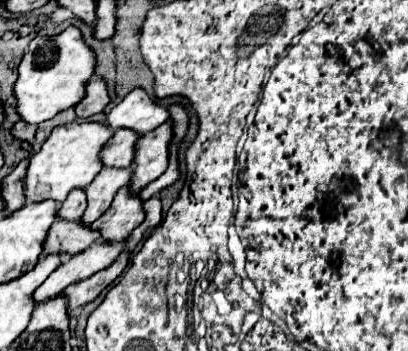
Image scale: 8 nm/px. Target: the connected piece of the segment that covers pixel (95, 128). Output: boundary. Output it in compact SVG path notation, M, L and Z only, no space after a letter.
M74 120L62 126L56 126L42 150L30 158L28 174L24 180L26 198L32 202L40 202L46 198L64 202L68 192L74 188L86 188L94 176L102 170L102 160L98 160L98 152L102 152L102 144L114 136L114 128L106 128L106 122L90 122L90 120Z

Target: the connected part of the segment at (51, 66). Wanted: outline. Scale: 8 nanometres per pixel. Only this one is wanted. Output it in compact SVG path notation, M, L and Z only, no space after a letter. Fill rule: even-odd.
M68 26L56 36L36 36L20 62L20 76L14 86L20 116L30 124L38 124L50 120L66 108L76 106L78 100L82 100L86 84L94 74L94 64L94 50L86 46L84 36L76 26Z

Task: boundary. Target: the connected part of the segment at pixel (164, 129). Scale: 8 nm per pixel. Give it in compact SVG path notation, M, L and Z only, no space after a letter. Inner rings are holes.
M168 120L166 124L154 128L138 140L136 156L134 156L134 174L132 174L132 190L140 192L146 184L156 180L168 168L168 148L174 138L174 122Z

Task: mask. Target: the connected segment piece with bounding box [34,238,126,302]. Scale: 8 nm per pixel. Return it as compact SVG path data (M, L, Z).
M102 238L96 240L86 252L78 252L78 256L70 256L70 260L62 262L34 292L34 300L36 302L48 300L58 292L62 292L68 284L90 278L94 272L108 268L114 262L114 258L122 252L124 246L126 240L118 244L102 244Z

